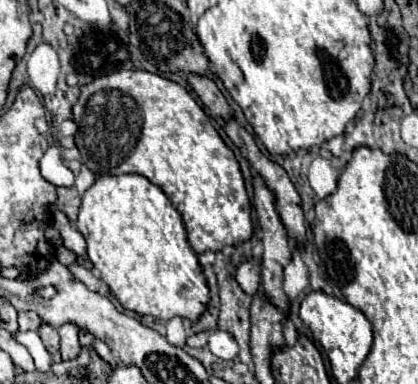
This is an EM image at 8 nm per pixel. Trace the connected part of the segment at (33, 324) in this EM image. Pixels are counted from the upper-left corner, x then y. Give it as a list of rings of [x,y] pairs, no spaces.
[[[33,311],[18,313],[19,330],[37,330],[41,324],[40,317]]]

